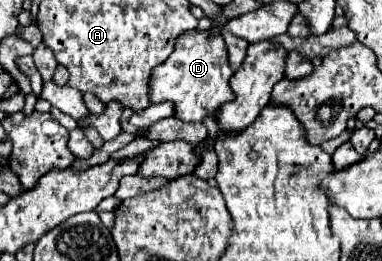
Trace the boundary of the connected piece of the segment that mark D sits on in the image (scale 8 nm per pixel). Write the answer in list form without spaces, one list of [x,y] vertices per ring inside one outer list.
[[[189,30],[187,34],[181,34],[175,40],[175,50],[171,52],[171,56],[153,70],[153,74],[151,74],[151,102],[171,100],[175,104],[175,116],[179,120],[201,122],[207,114],[211,114],[213,110],[217,110],[225,102],[231,102],[231,98],[233,98],[233,90],[229,86],[231,76],[233,76],[233,70],[227,62],[227,48],[225,48],[223,36],[217,36],[217,34],[211,36],[209,30],[207,32]]]

